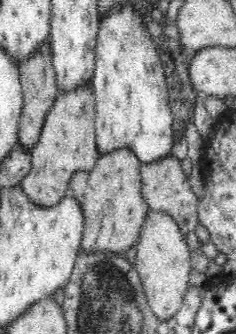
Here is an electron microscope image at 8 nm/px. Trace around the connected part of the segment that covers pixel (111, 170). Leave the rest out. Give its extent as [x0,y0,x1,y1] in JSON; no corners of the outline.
[69,146,149,255]

